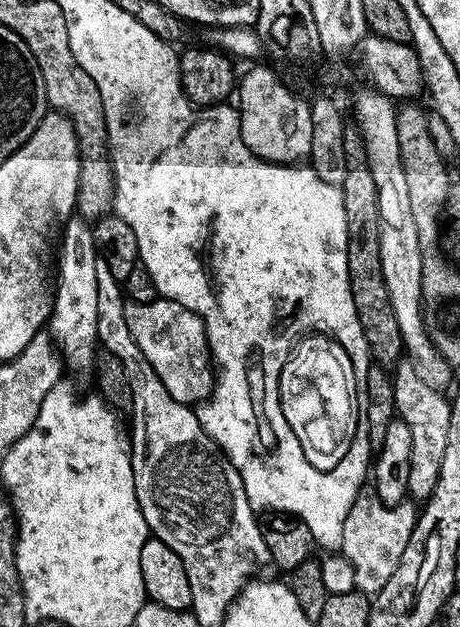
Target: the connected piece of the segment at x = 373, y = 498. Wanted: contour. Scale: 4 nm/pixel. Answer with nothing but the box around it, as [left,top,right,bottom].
[339,490,418,594]

